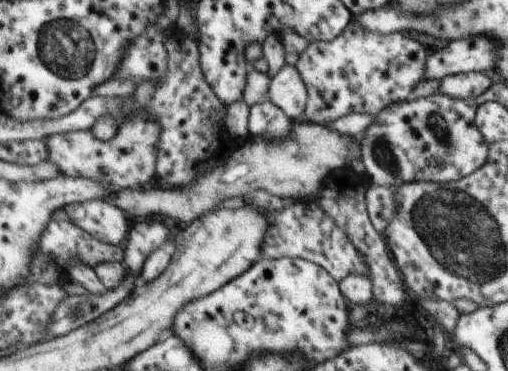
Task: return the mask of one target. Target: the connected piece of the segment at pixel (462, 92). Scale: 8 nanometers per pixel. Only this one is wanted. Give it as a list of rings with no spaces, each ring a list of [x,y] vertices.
[[[483,72],[457,73],[442,78],[437,89],[451,98],[476,97],[492,83],[488,78]]]

